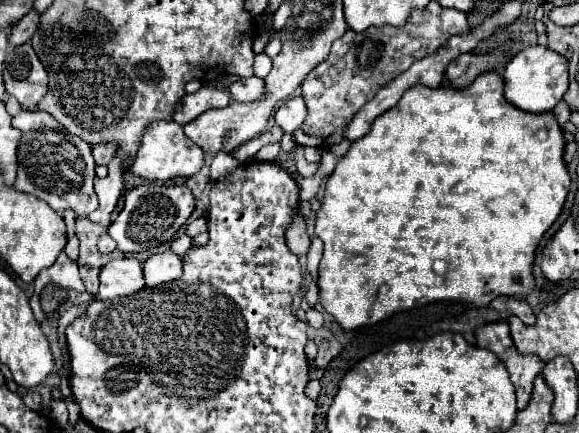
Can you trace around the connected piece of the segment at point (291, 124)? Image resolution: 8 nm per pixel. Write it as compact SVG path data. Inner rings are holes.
M291 97L285 103L281 103L281 107L275 111L275 123L285 131L285 133L293 133L295 129L299 129L305 121L307 109L303 103L303 97Z

